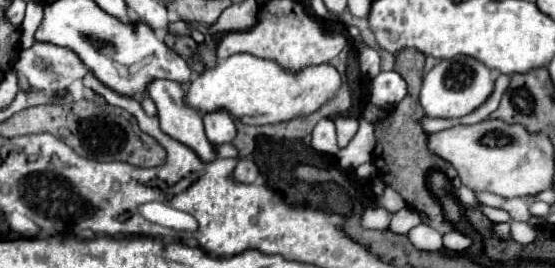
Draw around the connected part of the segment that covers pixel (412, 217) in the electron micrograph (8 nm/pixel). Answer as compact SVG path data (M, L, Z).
M403 208L403 210L399 210L399 212L393 214L389 230L395 232L395 234L409 234L409 230L415 228L415 226L419 226L419 224L421 224L421 218L419 218L417 210Z

